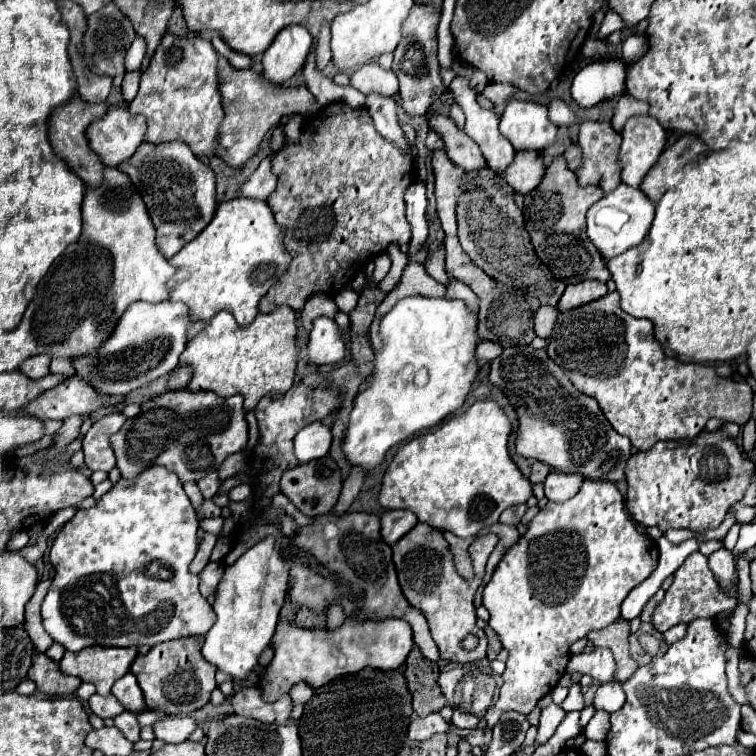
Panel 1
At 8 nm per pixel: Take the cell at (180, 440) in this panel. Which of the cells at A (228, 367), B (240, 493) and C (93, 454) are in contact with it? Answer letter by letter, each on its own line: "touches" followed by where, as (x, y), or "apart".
A: touches (220, 395)
B: apart
C: touches (111, 446)

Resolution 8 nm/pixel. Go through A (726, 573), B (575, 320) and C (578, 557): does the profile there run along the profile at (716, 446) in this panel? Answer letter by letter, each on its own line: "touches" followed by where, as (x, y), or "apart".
A: apart
B: touches (672, 439)
C: touches (627, 510)

